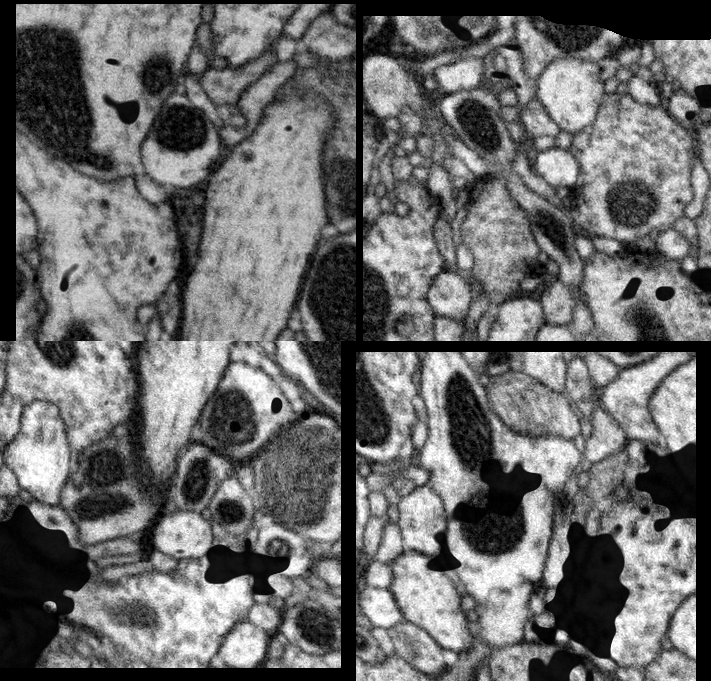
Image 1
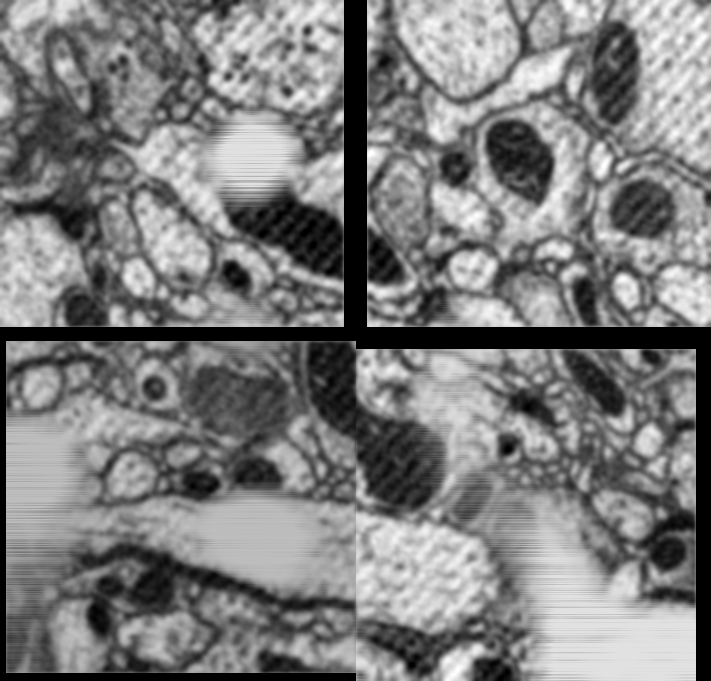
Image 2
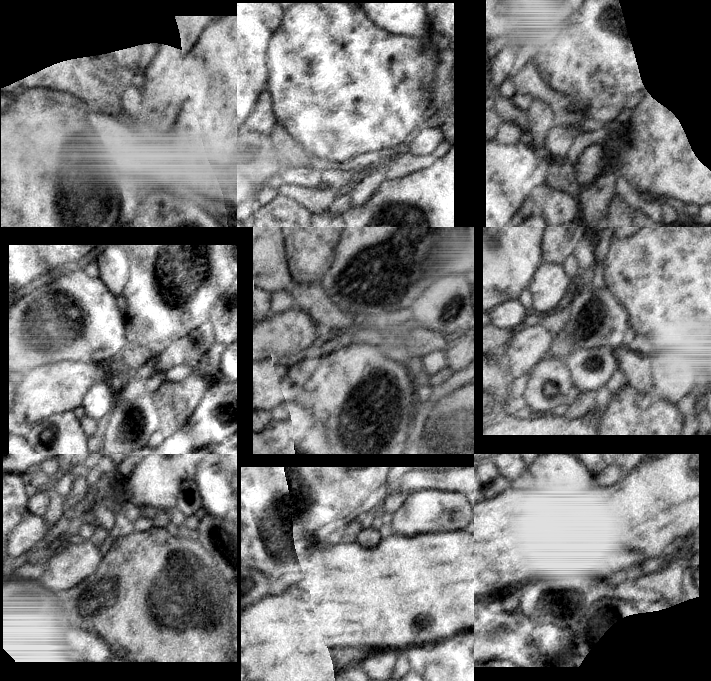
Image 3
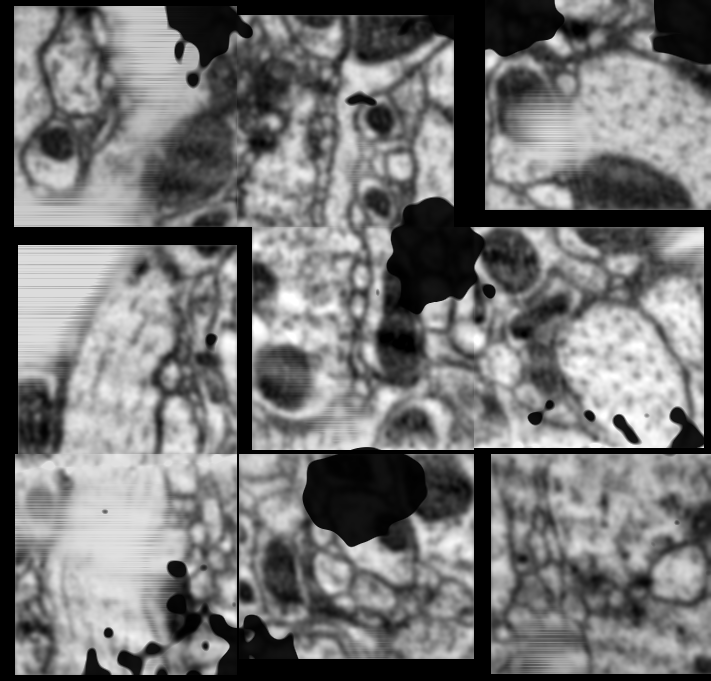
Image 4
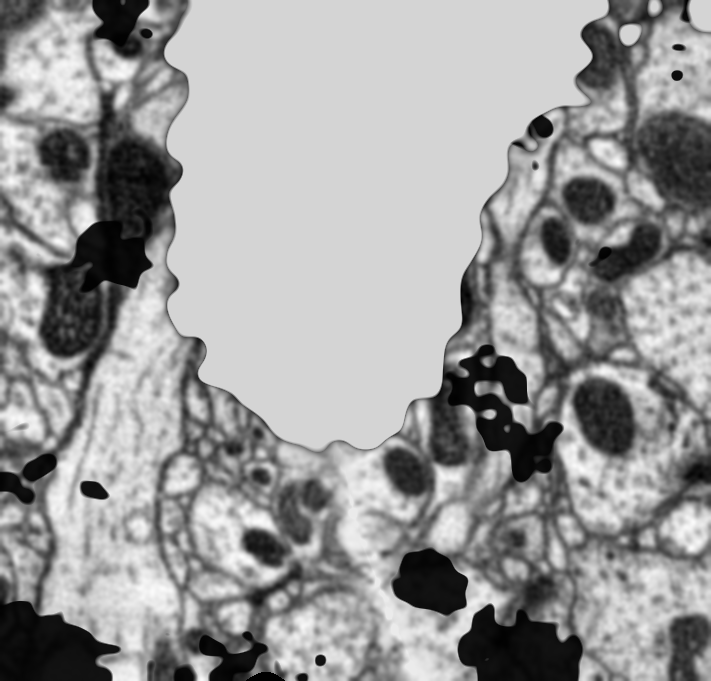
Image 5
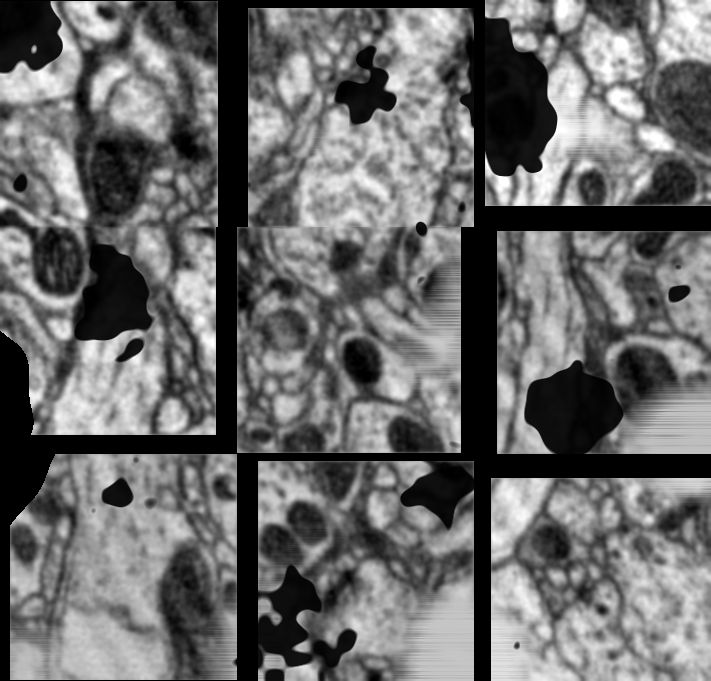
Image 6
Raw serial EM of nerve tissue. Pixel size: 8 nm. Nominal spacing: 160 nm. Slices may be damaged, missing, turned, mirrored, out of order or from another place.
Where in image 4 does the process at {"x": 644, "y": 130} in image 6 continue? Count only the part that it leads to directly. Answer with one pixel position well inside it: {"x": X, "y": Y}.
{"x": 570, "y": 240}

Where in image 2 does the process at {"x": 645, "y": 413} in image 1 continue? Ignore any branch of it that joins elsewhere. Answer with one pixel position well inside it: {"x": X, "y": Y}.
{"x": 535, "y": 74}

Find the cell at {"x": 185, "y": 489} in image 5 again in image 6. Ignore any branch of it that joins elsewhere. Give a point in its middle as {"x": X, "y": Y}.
{"x": 173, "y": 416}

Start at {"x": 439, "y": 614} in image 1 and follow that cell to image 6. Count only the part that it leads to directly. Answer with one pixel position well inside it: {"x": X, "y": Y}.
{"x": 398, "y": 448}

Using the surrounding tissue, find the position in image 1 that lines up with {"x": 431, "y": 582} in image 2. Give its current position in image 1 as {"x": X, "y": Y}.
{"x": 244, "y": 218}

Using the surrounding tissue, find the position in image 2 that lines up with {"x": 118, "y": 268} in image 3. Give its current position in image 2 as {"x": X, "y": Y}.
{"x": 594, "y": 173}

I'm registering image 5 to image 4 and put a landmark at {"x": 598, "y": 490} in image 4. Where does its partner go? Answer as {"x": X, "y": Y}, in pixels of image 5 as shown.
{"x": 612, "y": 443}

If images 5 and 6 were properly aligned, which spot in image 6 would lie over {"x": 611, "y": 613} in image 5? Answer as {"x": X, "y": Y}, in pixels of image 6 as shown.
{"x": 657, "y": 614}

